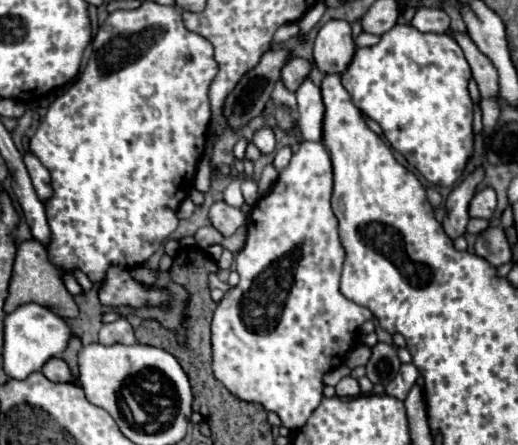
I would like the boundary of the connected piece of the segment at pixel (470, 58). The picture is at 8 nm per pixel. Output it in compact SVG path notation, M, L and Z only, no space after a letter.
M452 33L454 41L462 47L466 61L472 69L472 77L478 83L482 97L496 97L498 95L498 71L492 61L472 43L468 33Z

